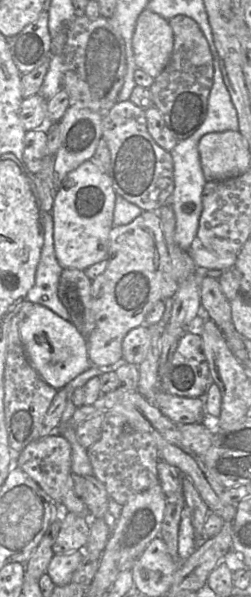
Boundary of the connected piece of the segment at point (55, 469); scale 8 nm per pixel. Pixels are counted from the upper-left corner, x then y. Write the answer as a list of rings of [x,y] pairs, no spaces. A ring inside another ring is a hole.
[[[59,433],[34,440],[18,455],[16,466],[32,478],[54,501],[60,503],[64,485],[72,473],[72,450]]]

